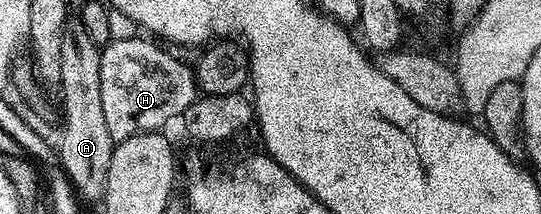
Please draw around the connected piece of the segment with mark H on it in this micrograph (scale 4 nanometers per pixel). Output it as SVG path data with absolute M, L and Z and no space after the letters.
M145 36L115 39L100 47L99 89L103 95L103 116L107 120L107 132L111 132L114 143L125 141L136 134L160 131L172 118L173 121L180 119L183 111L199 96L193 66L168 54L164 45L142 37Z

